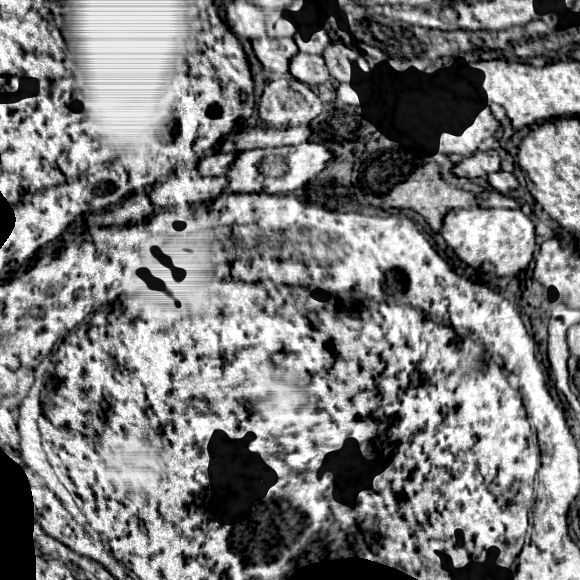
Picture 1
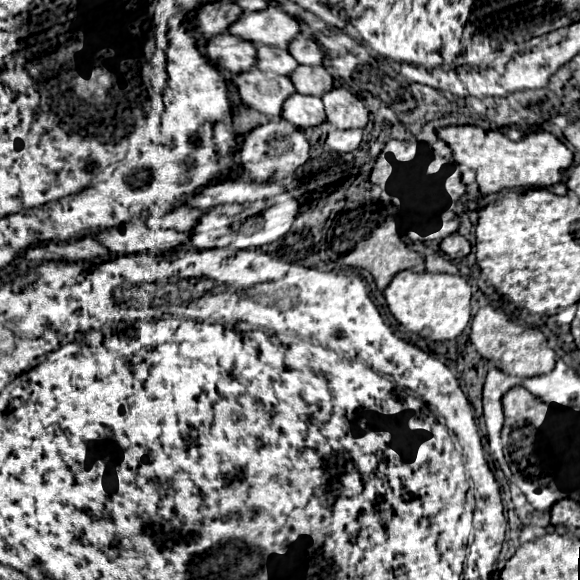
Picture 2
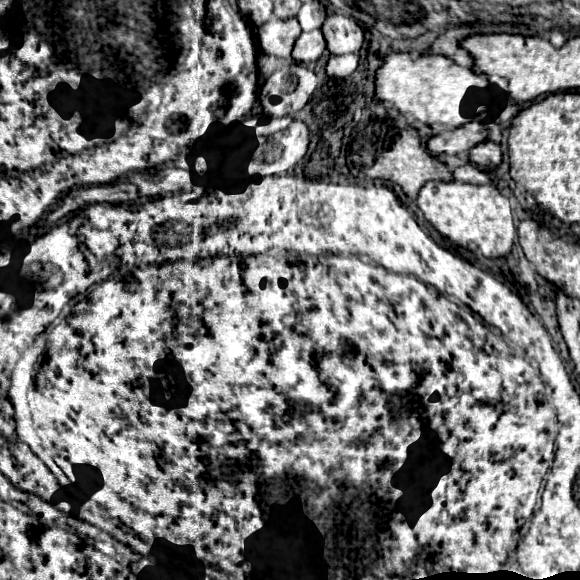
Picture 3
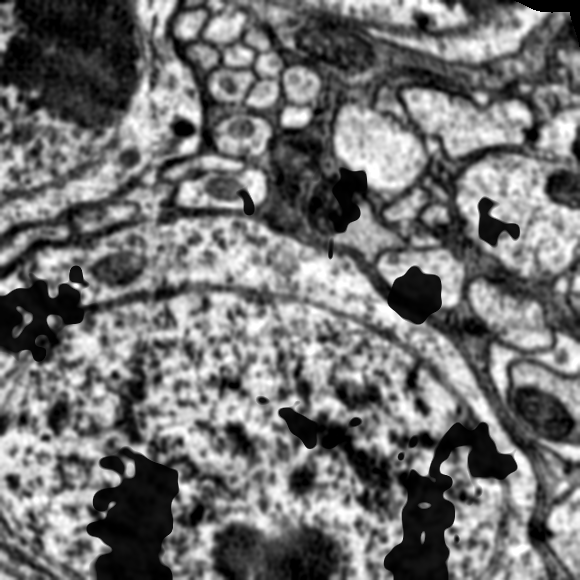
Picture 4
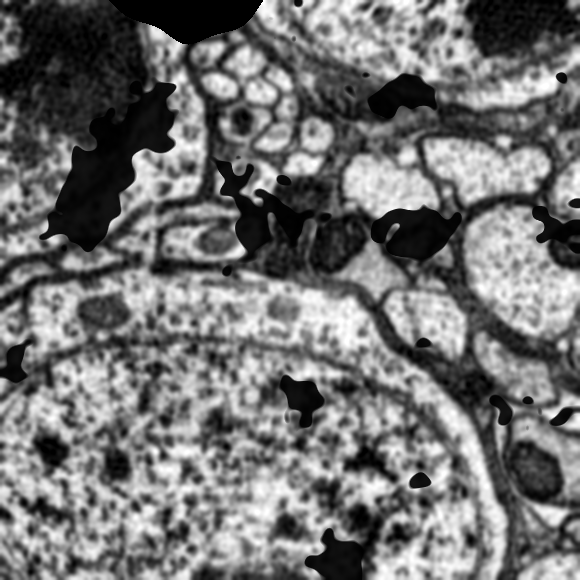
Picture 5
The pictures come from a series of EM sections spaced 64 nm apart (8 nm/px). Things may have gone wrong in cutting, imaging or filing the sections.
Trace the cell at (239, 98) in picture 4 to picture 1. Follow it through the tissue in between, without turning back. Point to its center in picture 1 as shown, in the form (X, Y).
(273, 53)

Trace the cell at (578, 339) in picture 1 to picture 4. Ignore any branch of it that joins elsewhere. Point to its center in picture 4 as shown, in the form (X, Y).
(568, 410)

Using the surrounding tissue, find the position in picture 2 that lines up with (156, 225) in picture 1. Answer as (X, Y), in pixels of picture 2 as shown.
(119, 267)

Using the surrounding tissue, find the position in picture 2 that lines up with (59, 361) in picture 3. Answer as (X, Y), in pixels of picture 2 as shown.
(20, 420)

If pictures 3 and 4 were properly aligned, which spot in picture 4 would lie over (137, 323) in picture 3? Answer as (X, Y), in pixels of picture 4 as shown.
(102, 364)

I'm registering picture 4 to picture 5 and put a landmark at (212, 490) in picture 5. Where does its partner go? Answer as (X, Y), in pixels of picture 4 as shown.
(230, 451)

